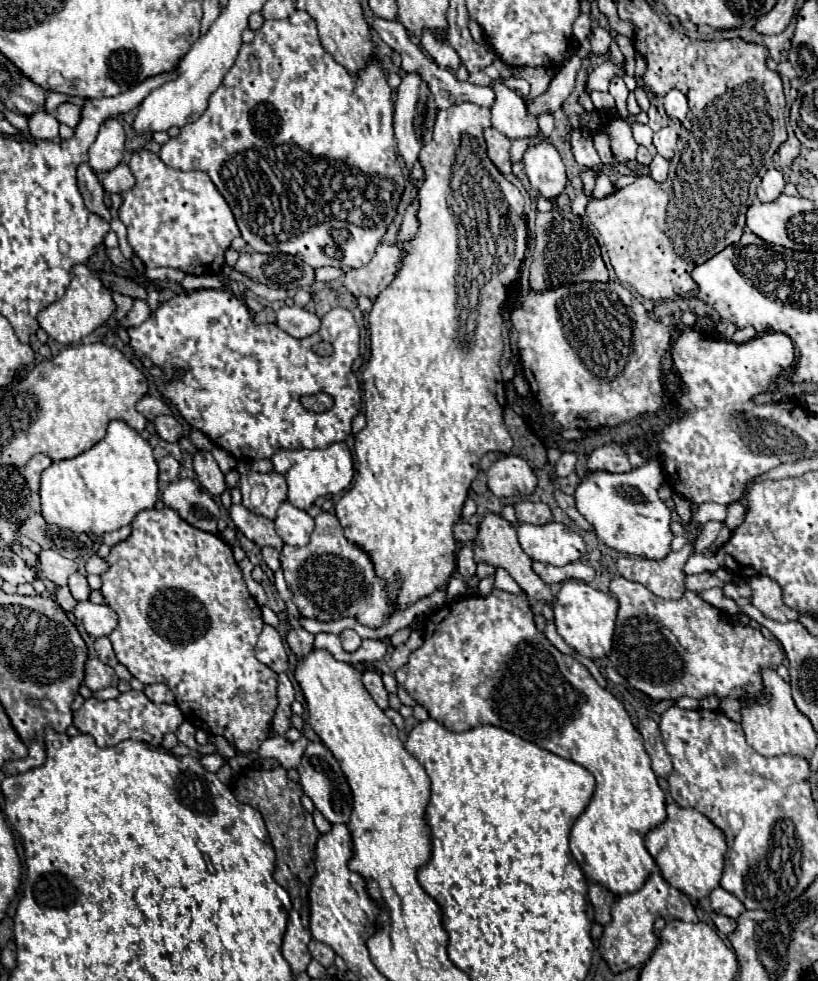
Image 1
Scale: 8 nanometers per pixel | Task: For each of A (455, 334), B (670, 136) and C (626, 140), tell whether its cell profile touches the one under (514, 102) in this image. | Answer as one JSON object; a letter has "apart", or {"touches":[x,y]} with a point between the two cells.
{"A":{"touches":[490,116]},"B":"apart","C":"apart"}

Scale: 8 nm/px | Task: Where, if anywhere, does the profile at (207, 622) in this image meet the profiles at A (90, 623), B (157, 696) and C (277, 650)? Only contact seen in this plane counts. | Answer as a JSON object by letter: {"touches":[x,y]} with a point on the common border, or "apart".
{"A":{"touches":[116,615]},"B":{"touches":[166,685]},"C":{"touches":[256,656]}}

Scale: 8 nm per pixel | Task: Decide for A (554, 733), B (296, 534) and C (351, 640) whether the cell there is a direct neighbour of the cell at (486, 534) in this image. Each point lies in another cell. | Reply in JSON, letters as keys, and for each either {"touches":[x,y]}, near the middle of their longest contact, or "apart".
{"A":{"touches":[527,596]},"B":"apart","C":"apart"}

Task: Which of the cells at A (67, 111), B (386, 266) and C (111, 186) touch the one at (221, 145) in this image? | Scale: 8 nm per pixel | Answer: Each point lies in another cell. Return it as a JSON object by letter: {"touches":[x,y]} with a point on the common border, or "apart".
{"A":"apart","B":{"touches":[368,262]},"C":"apart"}

